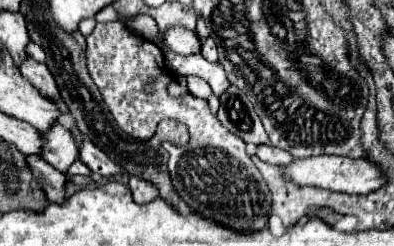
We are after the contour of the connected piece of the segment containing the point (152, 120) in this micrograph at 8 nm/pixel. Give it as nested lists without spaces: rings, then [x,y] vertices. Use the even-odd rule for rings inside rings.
[[[123,22],[97,24],[93,34],[87,36],[87,66],[93,82],[101,90],[103,102],[111,110],[119,128],[139,140],[149,140],[161,120],[173,118],[189,128],[187,146],[173,146],[169,142],[163,148],[169,152],[169,174],[177,194],[201,216],[211,218],[235,230],[261,230],[271,212],[271,194],[263,182],[259,170],[245,152],[245,142],[227,132],[219,124],[217,116],[209,112],[209,104],[191,94],[171,98],[167,84],[175,76],[165,66],[161,48],[147,38],[127,30]],[[155,80],[157,90],[145,94],[143,86]]]

